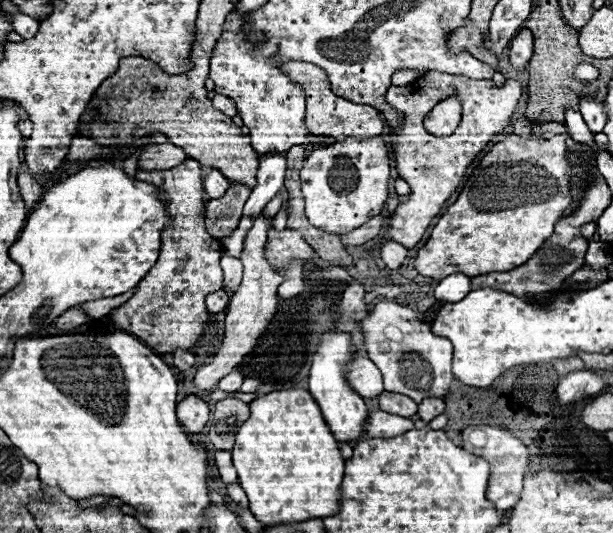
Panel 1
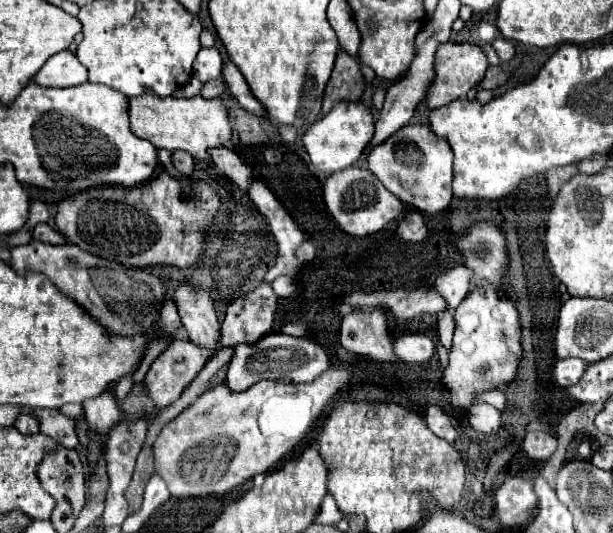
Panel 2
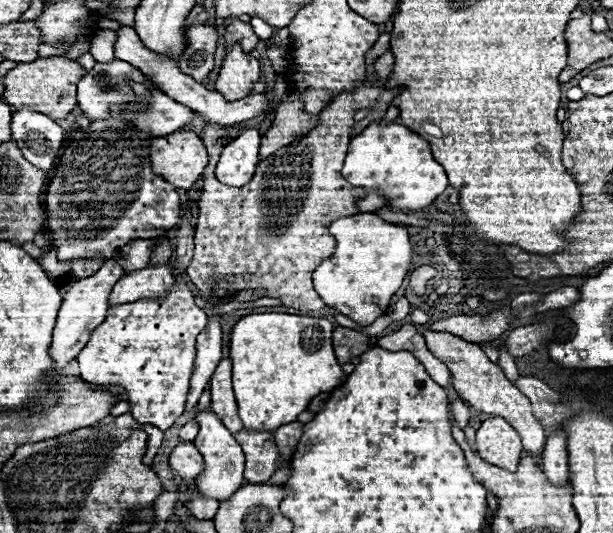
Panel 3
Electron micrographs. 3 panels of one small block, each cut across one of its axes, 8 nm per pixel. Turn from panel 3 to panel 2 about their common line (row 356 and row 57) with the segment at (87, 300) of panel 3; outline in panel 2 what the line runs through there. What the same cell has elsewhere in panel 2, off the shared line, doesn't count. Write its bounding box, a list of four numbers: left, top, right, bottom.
[32,50,88,88]

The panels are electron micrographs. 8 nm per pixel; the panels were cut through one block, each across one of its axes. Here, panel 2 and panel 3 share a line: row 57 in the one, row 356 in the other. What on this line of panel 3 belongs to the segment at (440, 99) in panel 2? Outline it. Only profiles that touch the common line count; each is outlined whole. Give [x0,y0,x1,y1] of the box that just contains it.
[424,330,546,458]

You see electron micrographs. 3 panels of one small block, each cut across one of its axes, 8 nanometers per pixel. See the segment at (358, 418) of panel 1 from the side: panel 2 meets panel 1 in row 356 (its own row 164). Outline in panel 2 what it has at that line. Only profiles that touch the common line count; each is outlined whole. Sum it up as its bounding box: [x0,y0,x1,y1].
[302,102,374,174]

